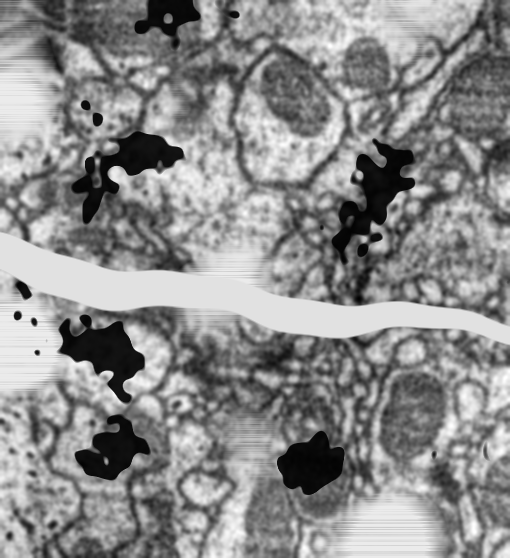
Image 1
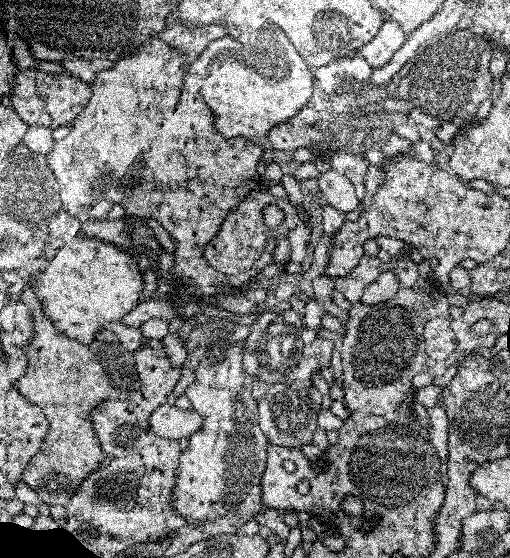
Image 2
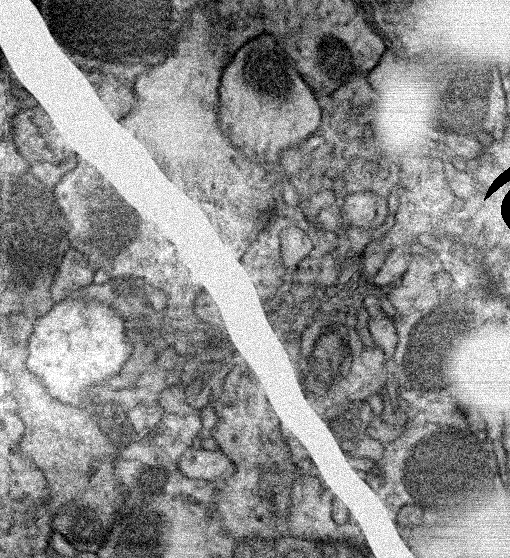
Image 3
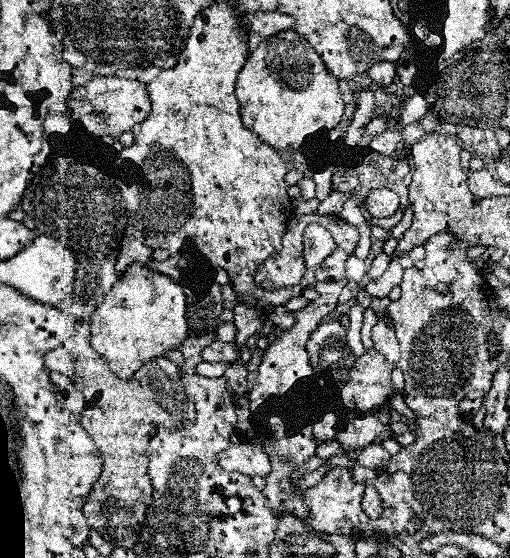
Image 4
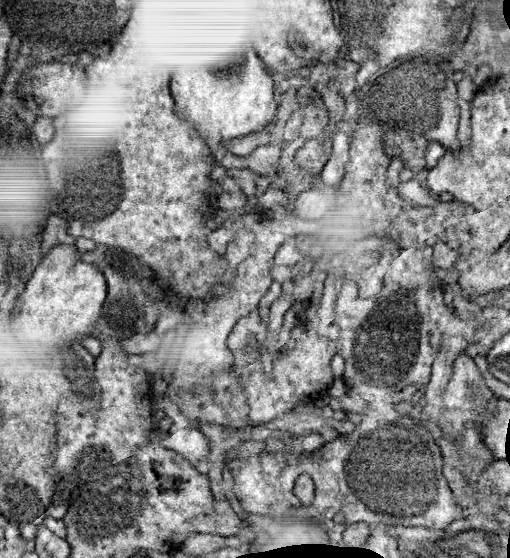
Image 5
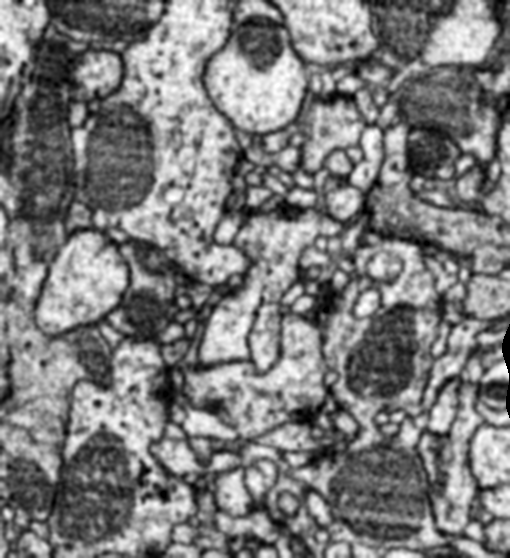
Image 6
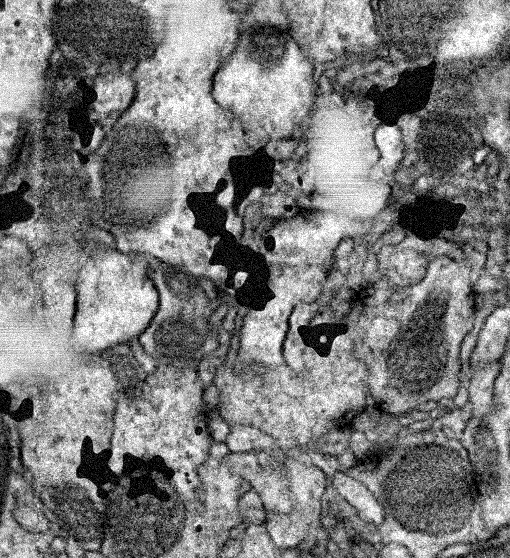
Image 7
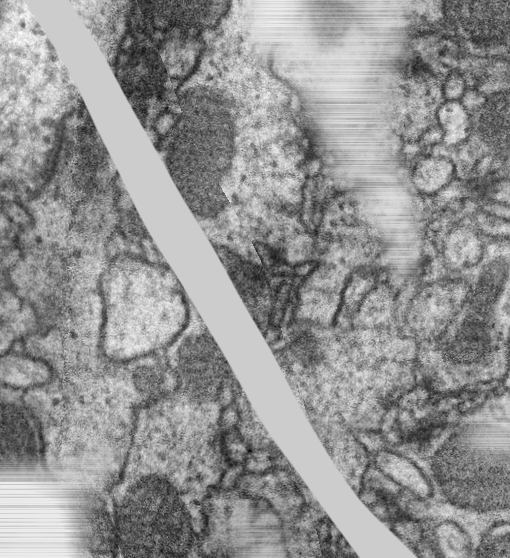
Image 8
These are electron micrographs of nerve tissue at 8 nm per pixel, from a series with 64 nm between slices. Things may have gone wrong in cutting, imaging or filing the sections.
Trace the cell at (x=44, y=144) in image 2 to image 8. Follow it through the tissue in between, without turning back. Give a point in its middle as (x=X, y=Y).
(x=167, y=120)

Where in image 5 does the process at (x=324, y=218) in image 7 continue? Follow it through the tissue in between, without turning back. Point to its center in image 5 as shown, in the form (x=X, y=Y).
(x=204, y=355)

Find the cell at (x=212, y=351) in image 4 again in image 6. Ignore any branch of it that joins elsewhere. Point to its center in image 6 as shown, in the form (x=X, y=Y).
(x=175, y=331)

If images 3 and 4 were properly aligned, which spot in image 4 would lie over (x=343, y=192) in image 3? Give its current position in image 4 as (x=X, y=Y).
(x=364, y=189)

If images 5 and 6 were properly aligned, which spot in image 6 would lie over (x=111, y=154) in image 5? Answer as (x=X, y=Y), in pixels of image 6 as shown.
(x=141, y=145)

